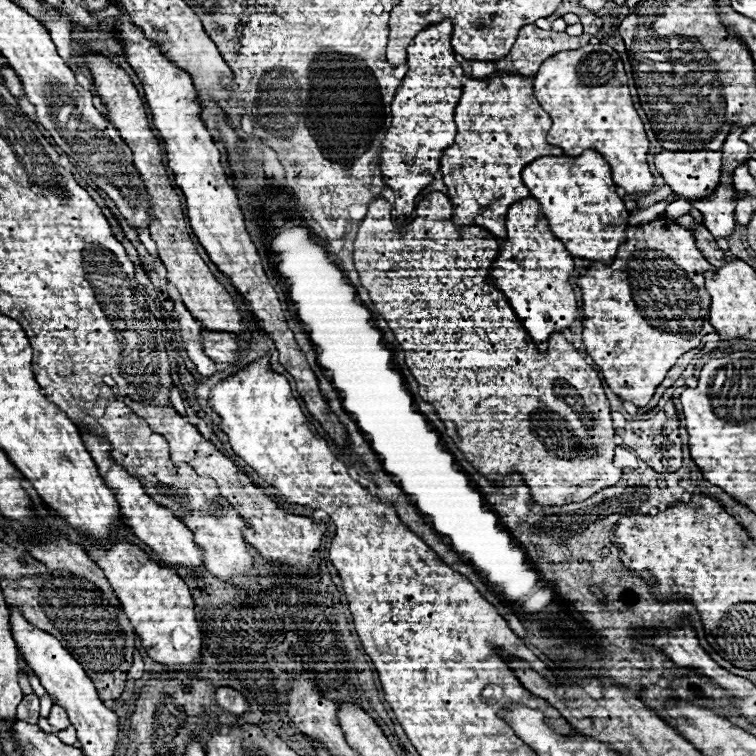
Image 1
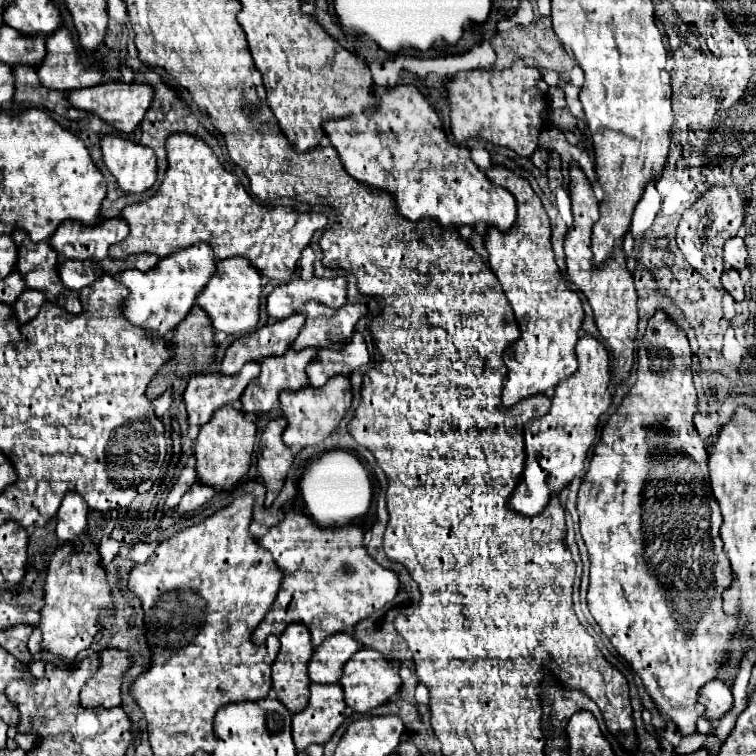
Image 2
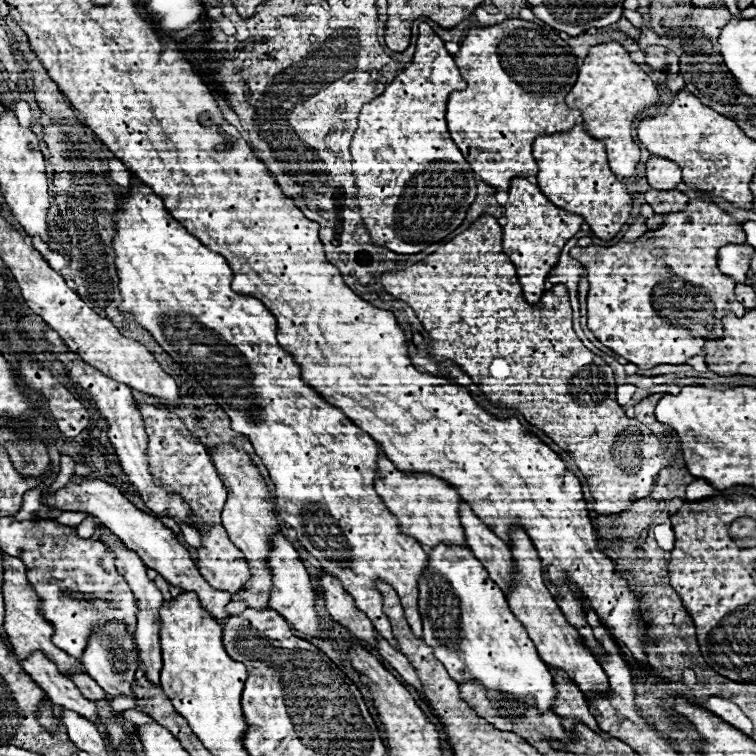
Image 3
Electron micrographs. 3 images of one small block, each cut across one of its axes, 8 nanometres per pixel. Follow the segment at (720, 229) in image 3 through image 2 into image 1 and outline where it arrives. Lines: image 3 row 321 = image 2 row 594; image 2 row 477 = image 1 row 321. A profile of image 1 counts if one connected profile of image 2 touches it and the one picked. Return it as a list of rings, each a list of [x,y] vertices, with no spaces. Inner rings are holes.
[[[660,216],[658,220],[642,226],[628,226],[626,242],[618,246],[618,256],[612,264],[606,266],[596,262],[586,270],[584,276],[576,278],[576,284],[582,292],[582,340],[586,352],[598,364],[606,384],[616,396],[634,402],[638,408],[646,406],[676,360],[684,352],[700,346],[702,334],[696,334],[696,328],[676,332],[668,330],[662,322],[660,326],[652,324],[658,320],[684,318],[708,320],[710,296],[704,288],[702,274],[712,268],[714,266],[708,264],[702,252],[696,248],[694,234],[690,230],[678,226],[666,216]],[[668,260],[680,268],[680,272],[656,272],[656,262],[666,264]],[[682,270],[694,280],[682,280]],[[682,336],[686,344],[682,344]]]

